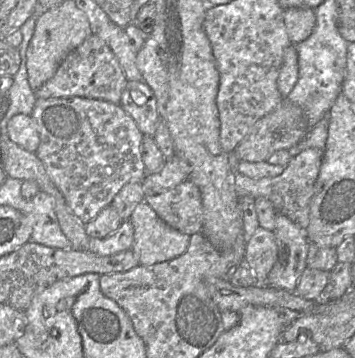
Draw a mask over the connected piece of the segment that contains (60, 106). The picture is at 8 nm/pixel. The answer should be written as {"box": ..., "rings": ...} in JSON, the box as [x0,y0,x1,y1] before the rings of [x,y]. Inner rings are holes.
{"box":[32,96,147,225],"rings":[[[78,96],[37,99],[32,117],[40,138],[35,154],[84,225],[110,206],[124,185],[141,182],[147,174],[141,154],[143,134],[120,105]]]}

